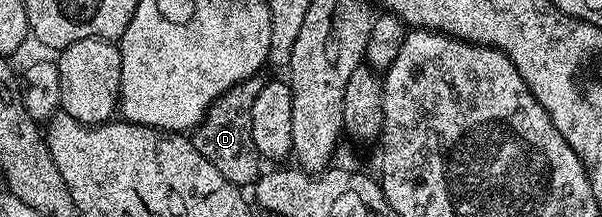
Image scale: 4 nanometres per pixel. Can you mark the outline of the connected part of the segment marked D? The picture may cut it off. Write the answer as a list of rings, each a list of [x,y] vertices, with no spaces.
[[[259,76],[230,87],[208,108],[208,112],[200,120],[199,125],[191,130],[192,146],[201,153],[232,185],[251,186],[262,172],[262,158],[254,147],[254,135],[250,135],[250,111],[254,107],[254,99],[258,99],[258,91],[262,91],[264,81]]]

